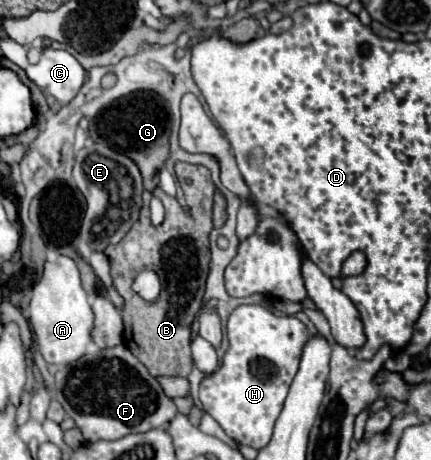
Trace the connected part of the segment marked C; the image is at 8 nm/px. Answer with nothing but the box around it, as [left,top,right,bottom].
[22,48,86,104]

